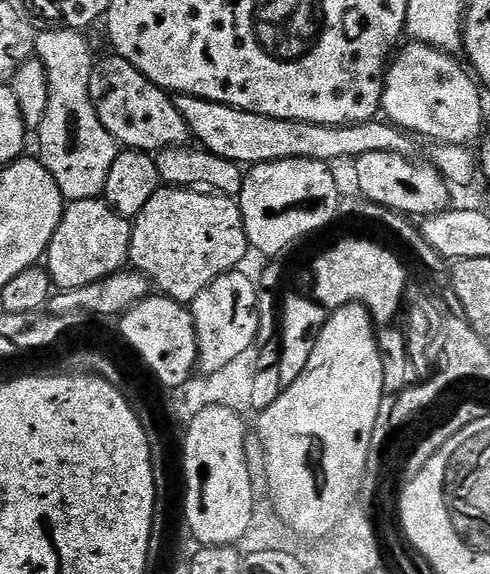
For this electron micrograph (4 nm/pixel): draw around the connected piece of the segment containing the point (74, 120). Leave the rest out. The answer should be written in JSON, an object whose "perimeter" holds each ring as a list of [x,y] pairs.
{"perimeter":[[[53,28],[37,35],[35,55],[46,66],[48,75],[49,104],[45,117],[38,129],[40,135],[40,152],[38,158],[50,170],[54,182],[58,182],[58,190],[62,190],[65,201],[98,200],[106,190],[106,178],[110,178],[110,166],[114,166],[114,158],[118,145],[114,137],[105,130],[98,114],[94,110],[94,102],[90,102],[90,74],[94,63],[94,55],[88,49],[79,31],[71,28]]]}

